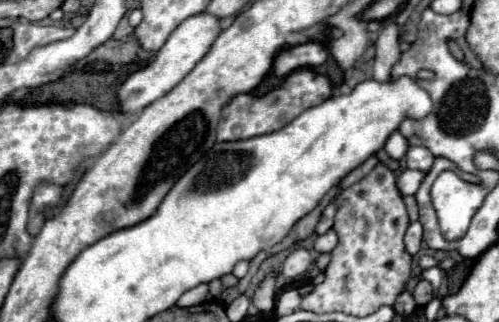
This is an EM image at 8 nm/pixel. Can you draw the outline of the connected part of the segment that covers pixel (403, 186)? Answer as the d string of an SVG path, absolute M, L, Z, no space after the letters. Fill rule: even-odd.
M407 169L405 173L401 173L397 177L397 187L399 187L401 195L415 195L423 177L425 177L425 173L419 173L419 169Z

